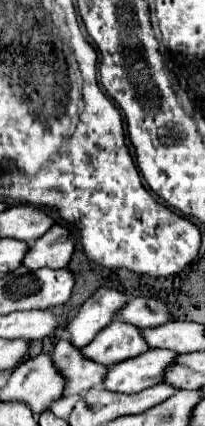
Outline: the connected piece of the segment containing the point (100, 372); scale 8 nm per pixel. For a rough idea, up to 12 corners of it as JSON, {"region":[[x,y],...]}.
{"region":[[67,338],[51,356],[67,378],[65,396],[101,384],[107,366],[85,358]]}

